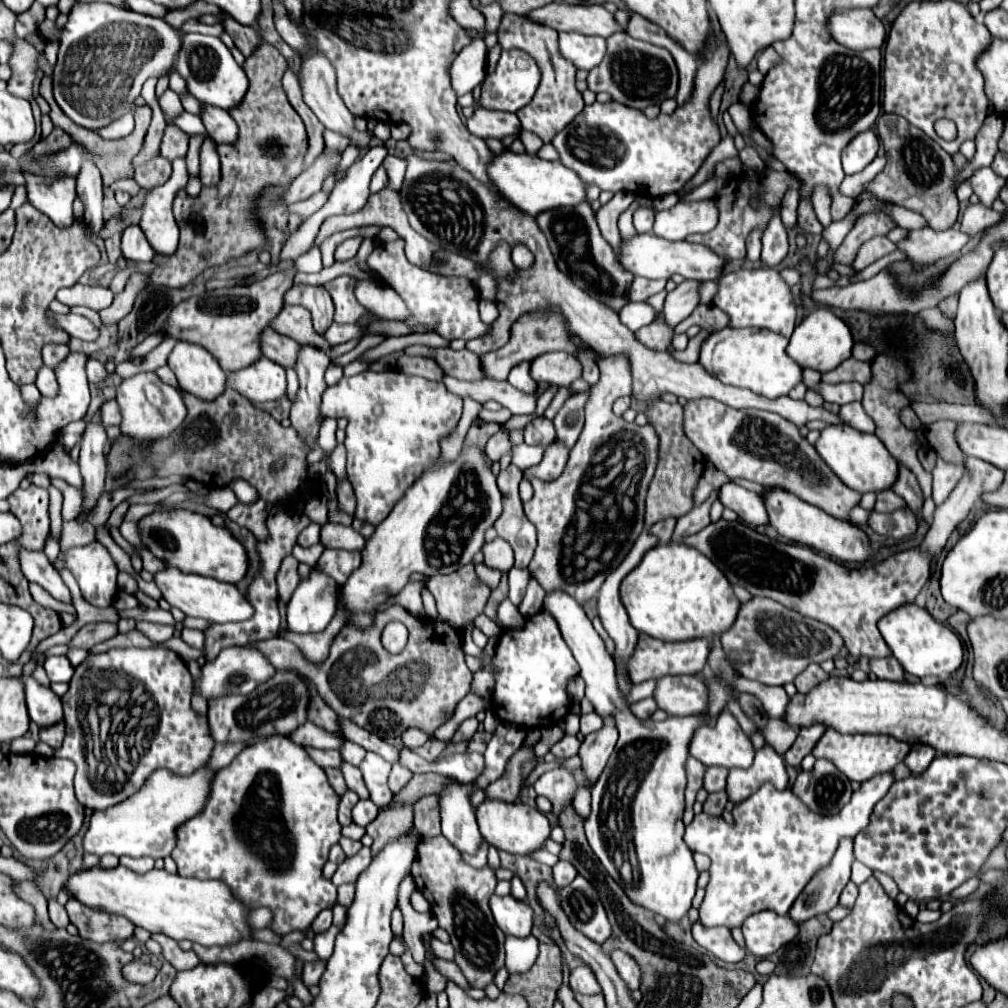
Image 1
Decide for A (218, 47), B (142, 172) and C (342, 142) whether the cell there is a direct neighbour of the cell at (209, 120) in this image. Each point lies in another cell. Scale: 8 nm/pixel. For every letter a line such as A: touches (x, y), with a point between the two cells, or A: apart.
A: touches (216, 106)
B: apart
C: apart

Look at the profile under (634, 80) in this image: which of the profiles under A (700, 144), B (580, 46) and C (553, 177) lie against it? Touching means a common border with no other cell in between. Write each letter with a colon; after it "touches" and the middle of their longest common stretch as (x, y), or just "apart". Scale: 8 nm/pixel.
A: touches (627, 105)
B: touches (603, 55)
C: apart

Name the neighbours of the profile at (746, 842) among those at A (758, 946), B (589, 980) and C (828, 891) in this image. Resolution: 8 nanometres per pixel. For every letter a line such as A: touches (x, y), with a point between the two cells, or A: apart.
A: touches (763, 910)
B: apart
C: touches (817, 871)

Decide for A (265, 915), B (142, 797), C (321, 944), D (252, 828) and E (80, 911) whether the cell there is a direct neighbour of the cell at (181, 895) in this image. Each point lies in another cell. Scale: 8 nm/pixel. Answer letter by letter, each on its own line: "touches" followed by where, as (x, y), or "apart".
A: touches (247, 921)
B: touches (144, 856)
C: apart
D: touches (221, 882)
E: touches (103, 911)

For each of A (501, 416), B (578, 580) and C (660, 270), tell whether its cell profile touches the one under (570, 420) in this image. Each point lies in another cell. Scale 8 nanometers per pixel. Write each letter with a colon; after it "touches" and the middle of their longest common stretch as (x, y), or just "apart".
A: apart
B: touches (584, 420)
C: apart

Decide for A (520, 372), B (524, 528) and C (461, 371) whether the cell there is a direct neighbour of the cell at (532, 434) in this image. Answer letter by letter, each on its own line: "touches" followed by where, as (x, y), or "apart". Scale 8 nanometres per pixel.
A: apart
B: apart
C: apart

